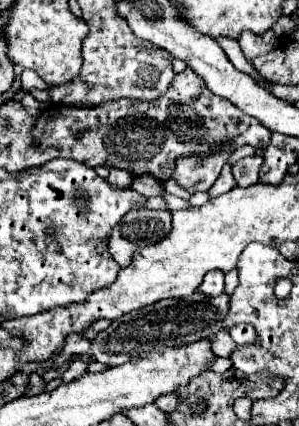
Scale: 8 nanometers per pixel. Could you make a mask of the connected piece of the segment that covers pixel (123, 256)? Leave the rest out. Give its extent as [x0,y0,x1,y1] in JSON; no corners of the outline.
[108,209,170,267]

